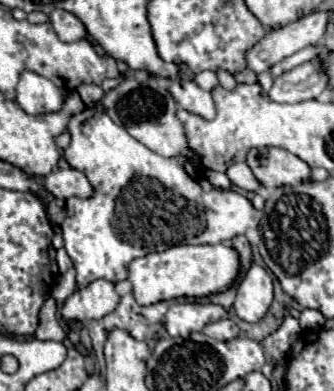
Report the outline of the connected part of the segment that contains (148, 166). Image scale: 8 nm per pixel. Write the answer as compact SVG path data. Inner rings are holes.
M95 106L95 110L87 108L79 116L73 116L69 120L69 134L73 140L69 148L65 148L65 160L71 168L81 170L95 188L95 196L87 200L69 198L65 202L67 220L61 224L65 250L75 264L77 282L81 286L91 284L97 278L107 278L117 284L127 278L127 264L139 256L147 256L155 250L163 252L177 244L221 244L245 234L249 228L257 228L263 216L263 212L255 210L243 194L219 190L203 174L199 178L197 168L187 158L163 158L151 152L145 144L129 136L125 128L117 126L101 106Z

